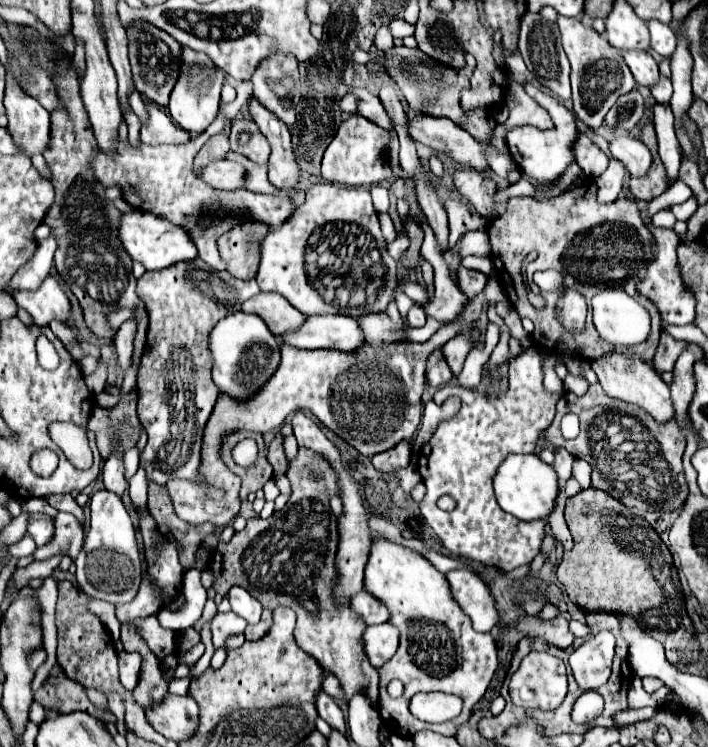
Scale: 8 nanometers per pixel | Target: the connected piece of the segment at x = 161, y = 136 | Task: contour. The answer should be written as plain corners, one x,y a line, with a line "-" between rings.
147,101
147,123
143,123
143,127
141,127
141,141
143,143
179,145
179,143
187,143
189,139
191,139
191,135
187,131
183,131
181,127
177,127
171,121
167,111
163,111
155,103

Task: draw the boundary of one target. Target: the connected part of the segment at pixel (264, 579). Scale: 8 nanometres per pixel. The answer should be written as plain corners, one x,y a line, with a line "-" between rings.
301,449
297,459
289,465
287,477
291,481
291,499
287,505
273,513
269,519
253,517
247,521
247,527
243,531
237,531
229,543
219,541
217,549
213,551
211,559
211,573
213,573
213,589
219,595
227,595
231,587
239,585
245,587
261,605
269,611
273,611
277,605
291,607
297,613
297,627
295,627
295,641
297,645
309,653
325,671
333,673
341,689
345,693
345,701
351,701
353,695
365,693
371,701
371,705
377,703
377,671
363,659
363,643
359,643
359,635
363,633
363,623
351,615
349,607
337,609
331,597
333,585
335,585
335,553
337,553
337,517
329,509
327,495
337,493
335,483
335,471
331,471
331,465
321,457
315,455
309,449

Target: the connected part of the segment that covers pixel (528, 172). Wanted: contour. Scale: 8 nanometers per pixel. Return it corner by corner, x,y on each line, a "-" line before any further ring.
527,83
527,93
543,107
543,109
551,109
551,117
553,121
557,123
555,131
541,131
537,127
531,127
531,125
523,125
523,127
515,127
511,131
507,131
507,145
509,145
509,151
515,159
515,163
519,165
519,169
523,171
525,177
531,177
533,181
537,183
553,183
563,171
565,167
573,161
573,155
571,155
571,143
577,135
577,127
575,127
575,117
573,113
561,105
555,97
543,93
541,89
537,89
535,85

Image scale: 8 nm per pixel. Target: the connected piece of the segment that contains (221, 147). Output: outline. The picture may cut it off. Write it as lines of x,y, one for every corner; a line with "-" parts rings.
225,131
213,135
199,151
199,155
195,157
195,175
199,175
201,167
205,167
211,161
219,161
225,157
225,153
229,151
229,137

